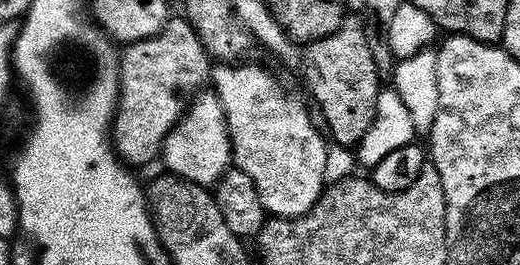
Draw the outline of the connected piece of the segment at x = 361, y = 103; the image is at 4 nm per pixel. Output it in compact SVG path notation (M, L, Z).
M357 16L346 17L345 23L331 32L331 36L323 36L323 40L308 43L303 50L303 71L310 94L308 97L317 101L329 125L331 138L333 133L339 145L349 148L356 147L363 140L367 128L371 128L379 93L377 62L373 58L371 38L365 35L361 21Z

